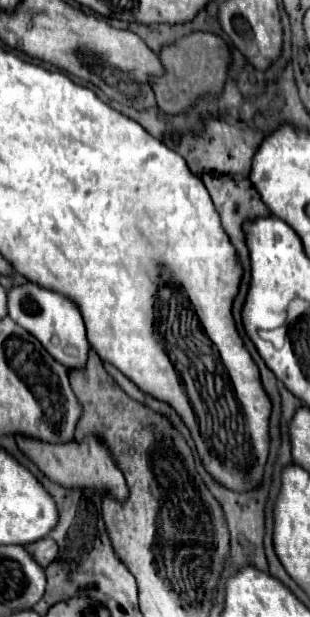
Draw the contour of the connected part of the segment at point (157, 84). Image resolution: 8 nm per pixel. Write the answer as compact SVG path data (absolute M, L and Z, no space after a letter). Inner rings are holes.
M193 32L171 44L165 44L159 52L159 58L165 68L165 74L153 76L149 84L153 88L159 110L167 114L179 114L179 112L185 112L189 104L193 104L201 94L221 92L225 78L227 78L227 66L231 62L231 52L217 34Z

